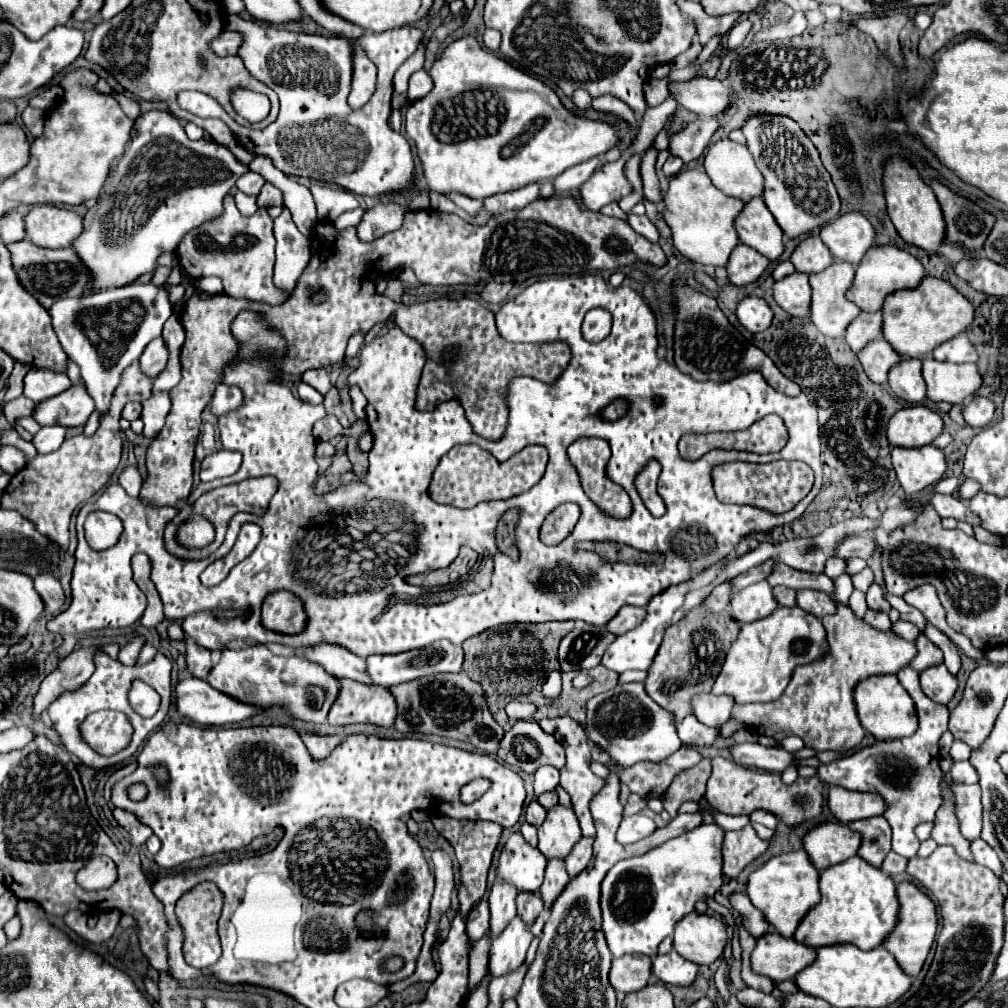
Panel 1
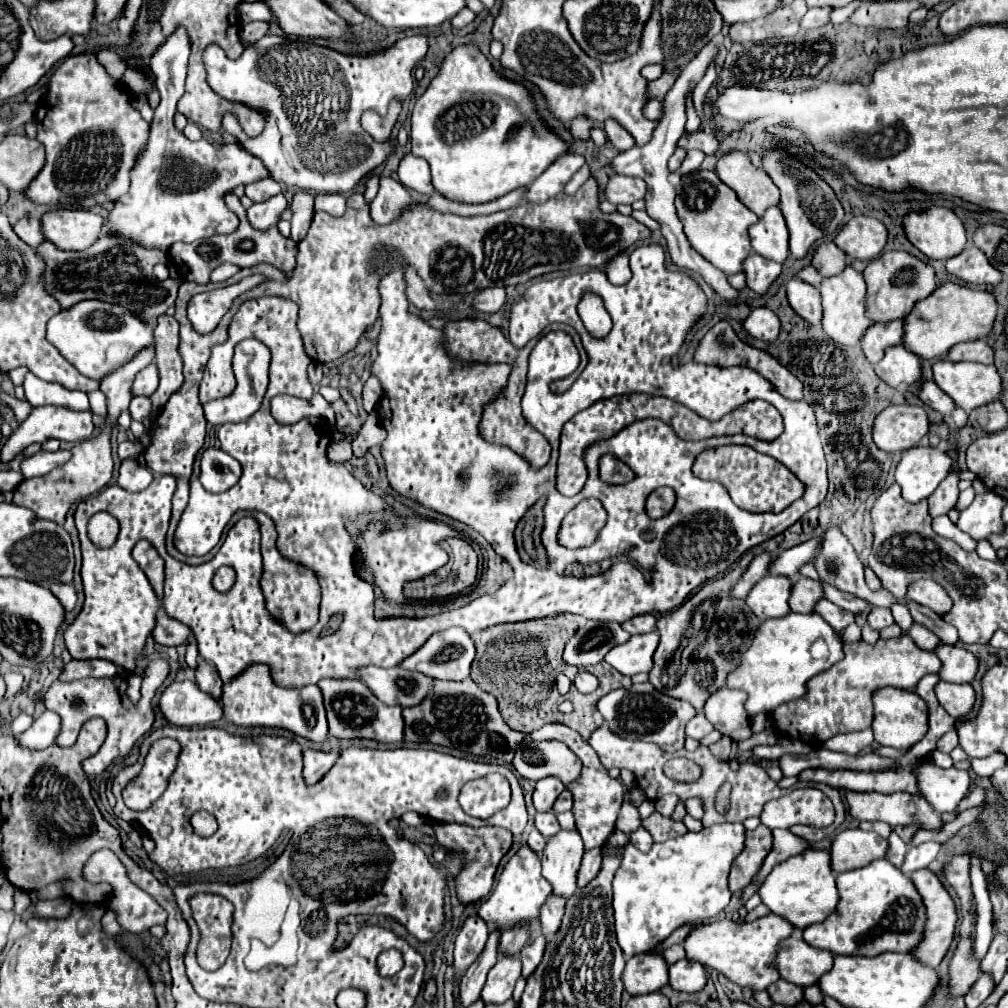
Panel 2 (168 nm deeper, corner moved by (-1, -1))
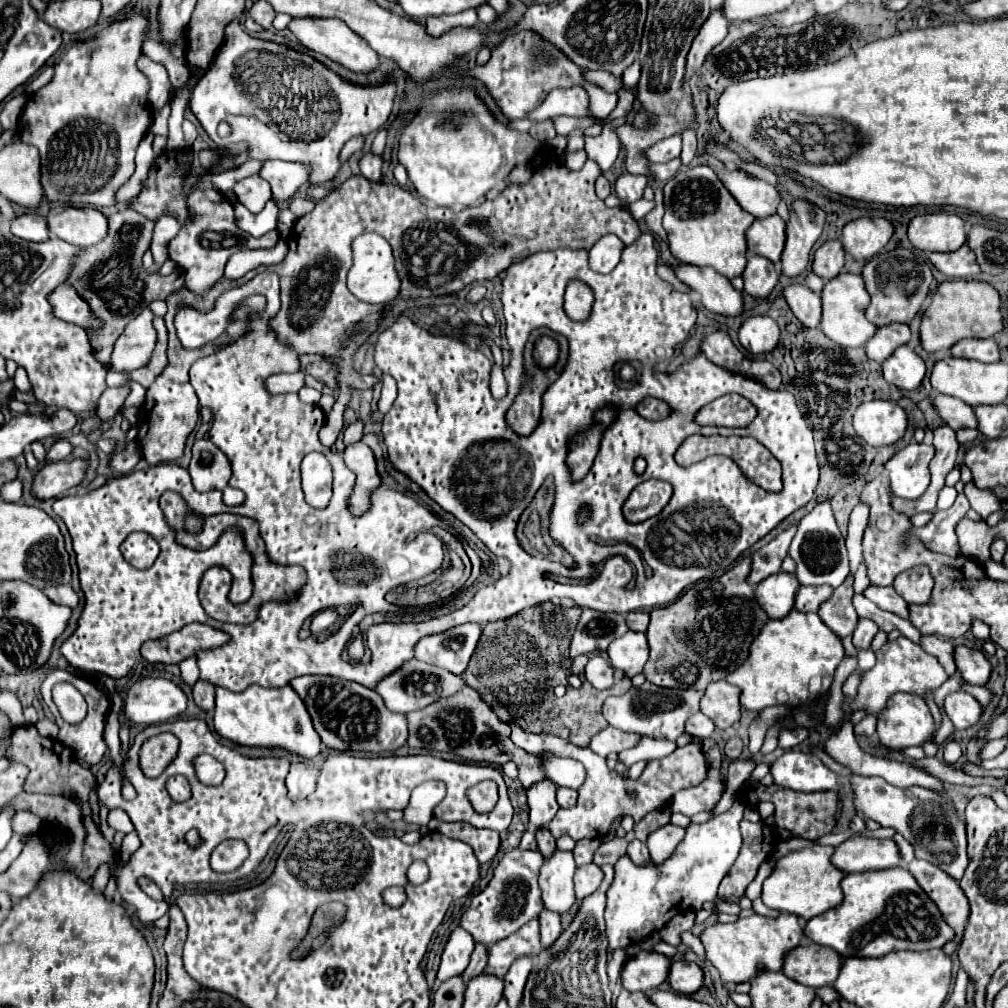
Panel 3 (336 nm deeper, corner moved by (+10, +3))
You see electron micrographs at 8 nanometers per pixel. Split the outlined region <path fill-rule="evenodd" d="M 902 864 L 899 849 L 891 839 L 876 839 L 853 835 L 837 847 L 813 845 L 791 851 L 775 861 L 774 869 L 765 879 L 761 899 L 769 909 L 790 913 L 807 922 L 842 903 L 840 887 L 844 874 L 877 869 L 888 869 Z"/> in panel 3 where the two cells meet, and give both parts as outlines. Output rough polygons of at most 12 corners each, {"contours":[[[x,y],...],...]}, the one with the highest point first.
{"contours":[[[853,835],[830,863],[847,874],[897,867],[895,841]],[[834,847],[775,861],[761,899],[807,922],[842,903]]]}

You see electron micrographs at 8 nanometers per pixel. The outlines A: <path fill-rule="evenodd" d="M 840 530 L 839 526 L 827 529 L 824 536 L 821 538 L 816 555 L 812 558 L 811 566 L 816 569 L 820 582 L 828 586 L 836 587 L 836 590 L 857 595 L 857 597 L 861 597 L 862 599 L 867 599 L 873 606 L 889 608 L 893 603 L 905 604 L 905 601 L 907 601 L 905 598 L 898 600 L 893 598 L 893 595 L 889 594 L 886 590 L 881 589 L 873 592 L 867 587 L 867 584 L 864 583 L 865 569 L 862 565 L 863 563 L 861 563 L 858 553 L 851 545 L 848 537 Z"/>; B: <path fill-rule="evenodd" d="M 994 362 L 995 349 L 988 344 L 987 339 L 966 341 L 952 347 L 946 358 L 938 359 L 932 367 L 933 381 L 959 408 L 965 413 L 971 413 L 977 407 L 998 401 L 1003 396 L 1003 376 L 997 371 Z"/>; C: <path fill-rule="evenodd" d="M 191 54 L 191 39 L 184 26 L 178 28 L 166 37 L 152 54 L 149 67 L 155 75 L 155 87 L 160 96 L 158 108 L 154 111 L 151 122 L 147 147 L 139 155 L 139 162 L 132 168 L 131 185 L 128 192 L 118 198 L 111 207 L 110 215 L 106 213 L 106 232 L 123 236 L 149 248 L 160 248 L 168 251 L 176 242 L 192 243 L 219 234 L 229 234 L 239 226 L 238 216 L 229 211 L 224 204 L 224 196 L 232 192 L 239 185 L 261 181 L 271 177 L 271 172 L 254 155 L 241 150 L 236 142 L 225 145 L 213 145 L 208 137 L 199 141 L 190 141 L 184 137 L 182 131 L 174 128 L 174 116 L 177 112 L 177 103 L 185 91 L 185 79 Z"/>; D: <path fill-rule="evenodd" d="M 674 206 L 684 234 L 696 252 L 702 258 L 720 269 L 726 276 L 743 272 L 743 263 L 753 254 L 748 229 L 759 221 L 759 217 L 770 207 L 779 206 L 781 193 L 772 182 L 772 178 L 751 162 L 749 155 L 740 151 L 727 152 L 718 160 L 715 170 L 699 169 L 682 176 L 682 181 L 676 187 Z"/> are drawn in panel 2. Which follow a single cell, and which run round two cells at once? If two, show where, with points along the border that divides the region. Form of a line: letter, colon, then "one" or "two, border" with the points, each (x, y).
A: one
B: two, border (945, 358), (955, 361), (970, 360), (992, 364)
C: one
D: two, border (715, 170), (717, 176), (733, 190), (737, 198), (758, 218)

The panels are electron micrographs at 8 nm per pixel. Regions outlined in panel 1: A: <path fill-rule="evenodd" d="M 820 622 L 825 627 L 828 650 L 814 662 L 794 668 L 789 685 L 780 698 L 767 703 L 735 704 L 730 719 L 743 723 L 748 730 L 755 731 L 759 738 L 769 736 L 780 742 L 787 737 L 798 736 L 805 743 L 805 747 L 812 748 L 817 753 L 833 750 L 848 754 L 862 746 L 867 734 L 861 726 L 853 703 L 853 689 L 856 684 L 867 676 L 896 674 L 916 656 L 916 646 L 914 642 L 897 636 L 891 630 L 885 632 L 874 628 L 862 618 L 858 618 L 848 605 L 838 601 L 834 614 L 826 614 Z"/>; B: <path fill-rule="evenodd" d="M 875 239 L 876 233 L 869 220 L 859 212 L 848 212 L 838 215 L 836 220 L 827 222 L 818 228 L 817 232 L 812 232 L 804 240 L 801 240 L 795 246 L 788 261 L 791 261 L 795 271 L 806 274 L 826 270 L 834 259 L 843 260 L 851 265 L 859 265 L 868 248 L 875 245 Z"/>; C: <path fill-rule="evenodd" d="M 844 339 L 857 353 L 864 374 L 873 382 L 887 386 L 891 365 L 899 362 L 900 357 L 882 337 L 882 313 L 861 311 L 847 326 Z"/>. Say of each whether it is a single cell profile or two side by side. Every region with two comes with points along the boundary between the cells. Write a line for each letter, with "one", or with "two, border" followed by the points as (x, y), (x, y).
A: one
B: two, border (817, 232), (818, 237), (830, 251), (833, 259)
C: two, border (881, 337), (871, 339), (857, 353)

